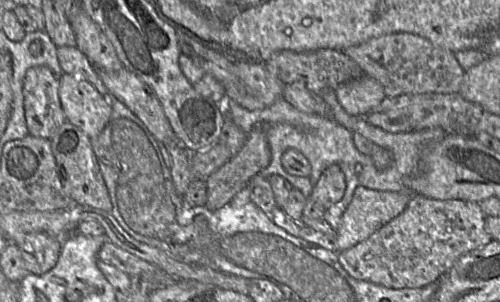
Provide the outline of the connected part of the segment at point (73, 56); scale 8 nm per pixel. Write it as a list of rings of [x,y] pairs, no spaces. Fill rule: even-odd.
[[[64,46],[58,50],[63,74],[83,75],[102,95],[108,95],[97,69],[77,46]]]

